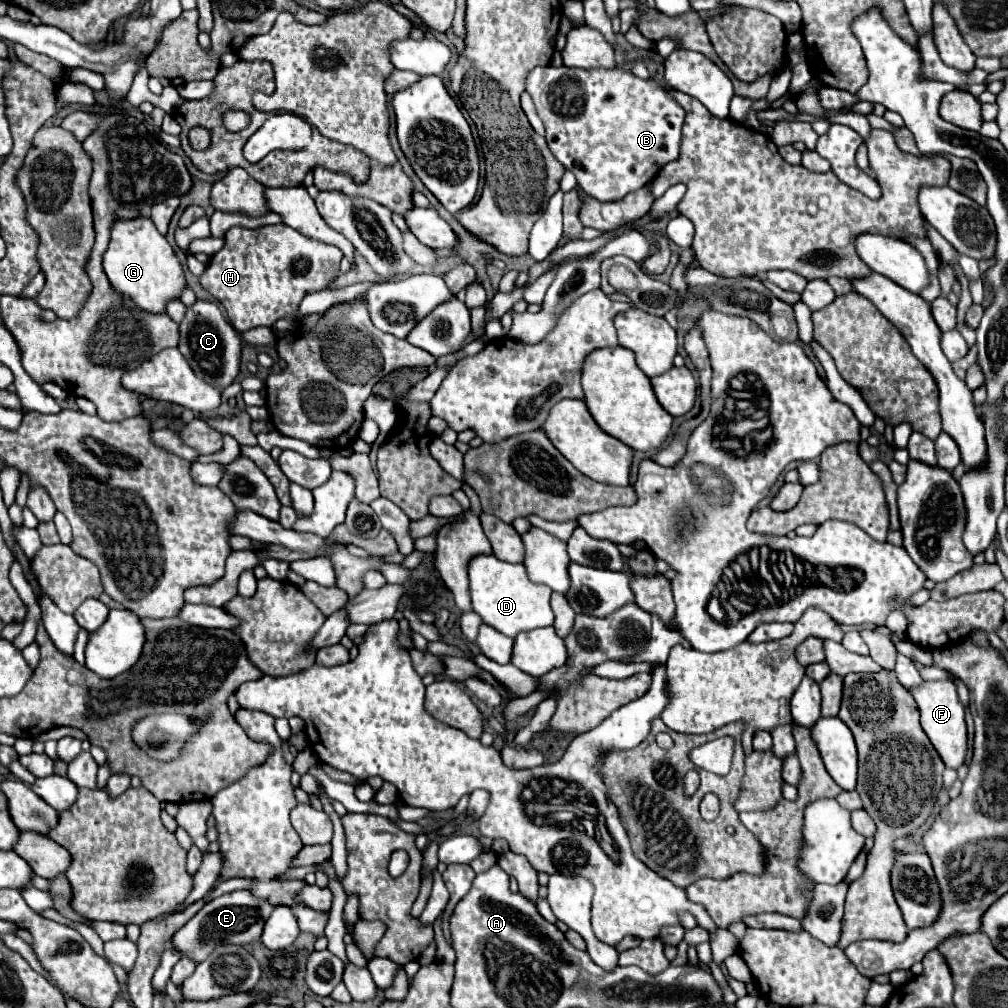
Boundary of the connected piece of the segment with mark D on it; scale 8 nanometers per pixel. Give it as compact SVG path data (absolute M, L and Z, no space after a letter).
M475 556L469 562L469 582L471 582L471 602L473 610L483 618L485 624L503 632L509 638L515 638L519 632L553 626L555 614L549 604L551 588L533 584L527 578L523 564L509 564L497 556Z

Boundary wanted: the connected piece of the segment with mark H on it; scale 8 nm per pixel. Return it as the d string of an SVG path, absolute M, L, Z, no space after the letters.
M267 224L255 230L229 228L225 246L211 256L201 286L223 304L229 322L237 332L257 326L271 328L281 318L299 314L299 304L309 292L329 290L341 262L341 250L301 236L287 224Z

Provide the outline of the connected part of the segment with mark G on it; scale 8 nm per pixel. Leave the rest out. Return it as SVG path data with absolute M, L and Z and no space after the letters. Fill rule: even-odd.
M139 216L133 220L117 220L111 230L111 242L103 256L103 268L111 282L111 288L129 298L139 310L149 314L165 314L167 304L183 294L187 288L183 268L169 246L169 242L157 232L151 218Z

